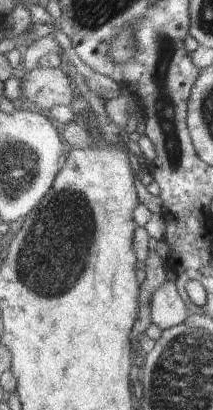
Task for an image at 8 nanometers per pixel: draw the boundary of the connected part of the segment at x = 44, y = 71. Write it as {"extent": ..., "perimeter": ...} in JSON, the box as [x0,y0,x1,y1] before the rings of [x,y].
{"extent":[22,66,78,114],"perimeter":[[[38,66],[22,80],[22,91],[33,107],[46,114],[55,106],[71,107],[78,95],[65,67]]]}

